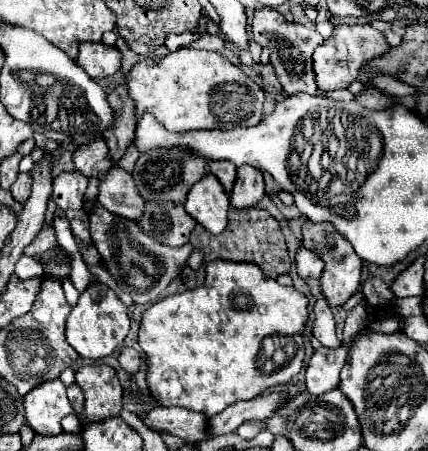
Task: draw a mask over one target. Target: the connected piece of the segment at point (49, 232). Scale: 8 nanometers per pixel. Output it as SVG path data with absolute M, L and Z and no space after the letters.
M43 227L43 231L25 247L25 251L23 251L23 255L27 255L27 257L33 257L33 259L39 259L45 251L49 251L53 245L55 245L57 241L55 241L55 231L53 231L53 227Z

